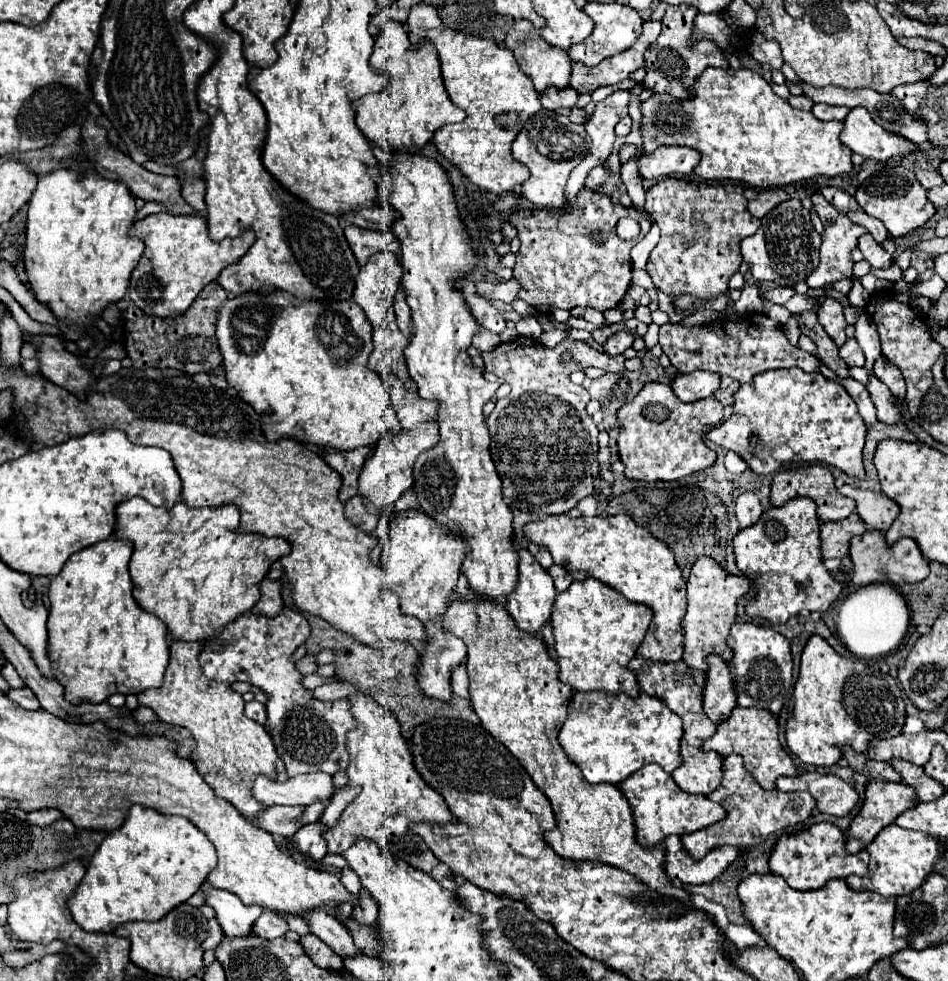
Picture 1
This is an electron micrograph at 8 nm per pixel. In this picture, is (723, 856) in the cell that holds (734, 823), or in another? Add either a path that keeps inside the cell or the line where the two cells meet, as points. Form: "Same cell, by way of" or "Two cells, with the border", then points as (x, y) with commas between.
Two cells, with the border (681, 836), (682, 845), (686, 849), (686, 853), (695, 860), (702, 859), (702, 857), (705, 857), (716, 847), (731, 845), (741, 847), (742, 849)

